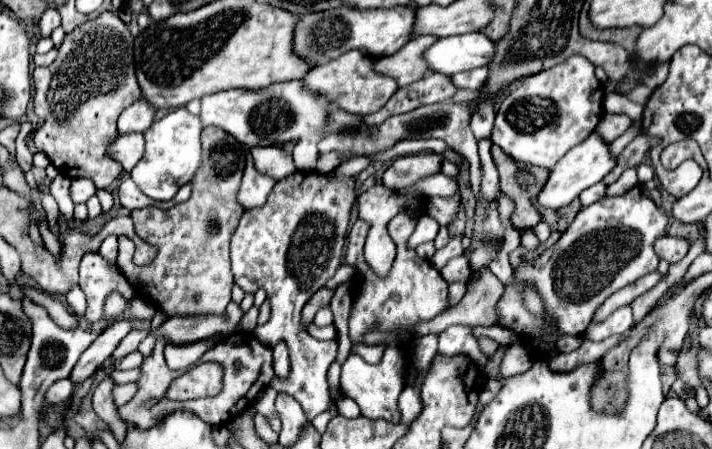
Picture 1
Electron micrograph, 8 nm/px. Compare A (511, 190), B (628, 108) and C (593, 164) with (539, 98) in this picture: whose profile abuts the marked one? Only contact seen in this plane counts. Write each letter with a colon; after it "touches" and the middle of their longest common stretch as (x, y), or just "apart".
A: touches (518, 159)
B: touches (603, 102)
C: touches (572, 147)

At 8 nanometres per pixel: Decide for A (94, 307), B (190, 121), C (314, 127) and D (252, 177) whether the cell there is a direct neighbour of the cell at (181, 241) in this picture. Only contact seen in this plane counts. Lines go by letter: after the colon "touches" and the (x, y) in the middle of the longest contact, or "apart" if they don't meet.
A: touches (127, 279)
B: touches (201, 155)
C: touches (225, 132)
D: touches (241, 181)

